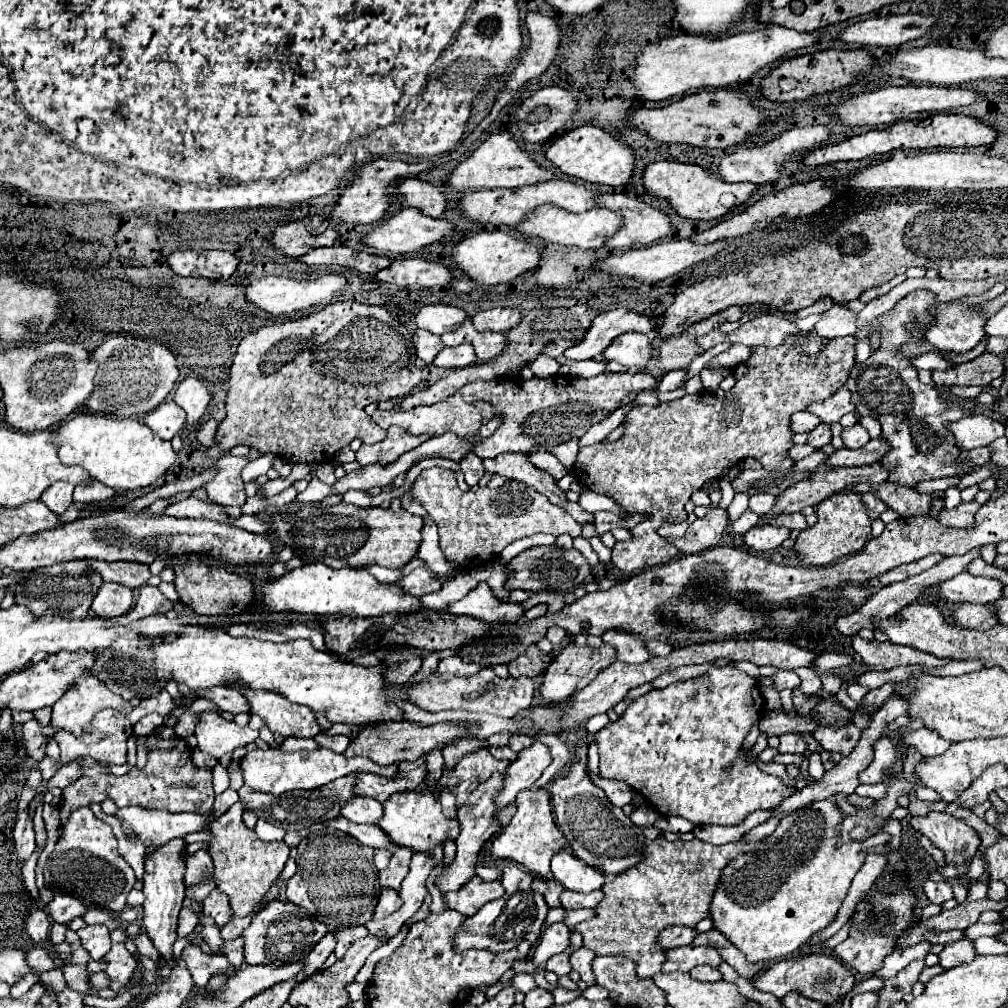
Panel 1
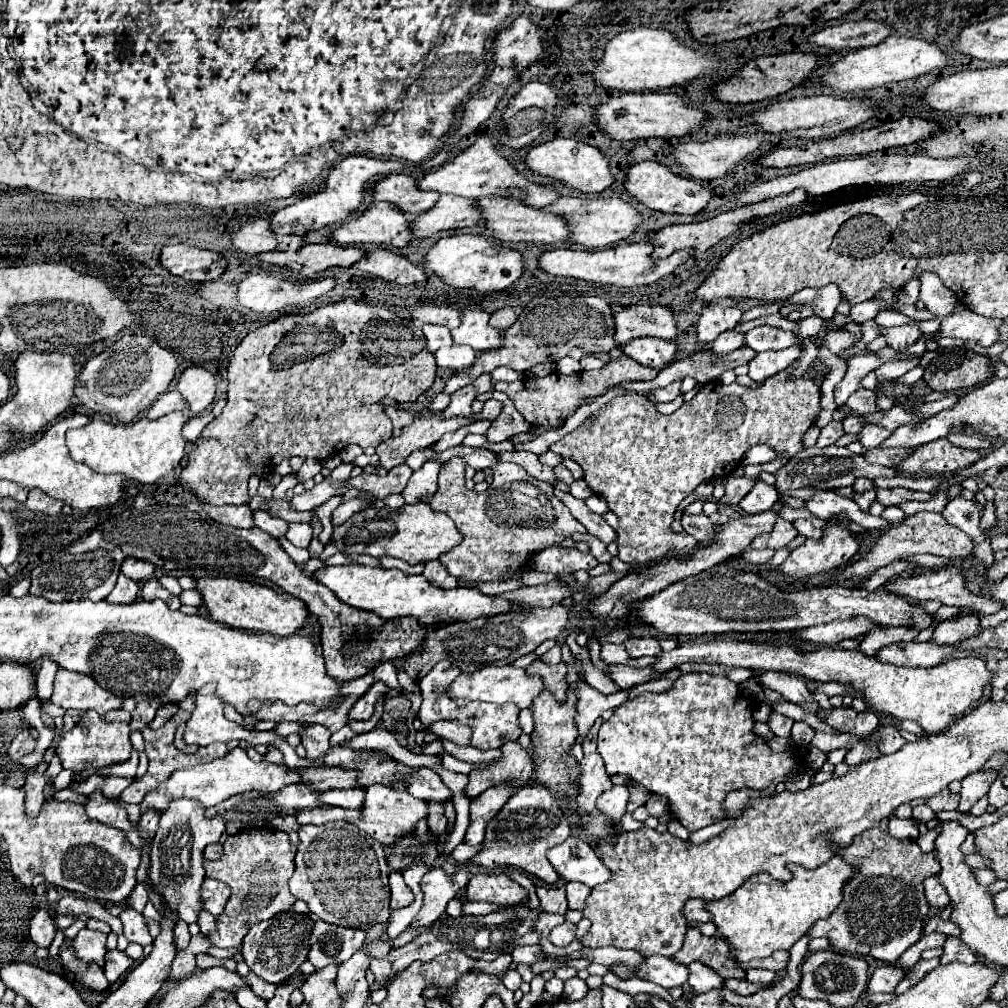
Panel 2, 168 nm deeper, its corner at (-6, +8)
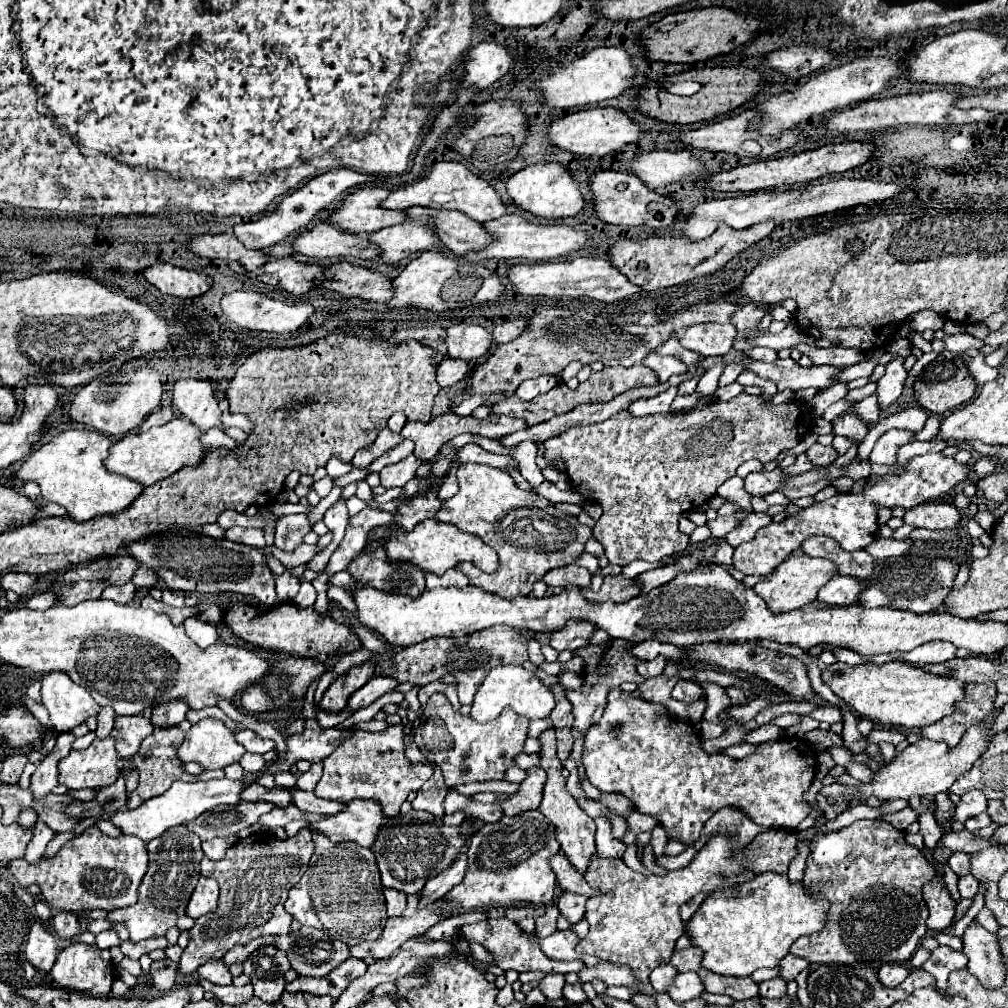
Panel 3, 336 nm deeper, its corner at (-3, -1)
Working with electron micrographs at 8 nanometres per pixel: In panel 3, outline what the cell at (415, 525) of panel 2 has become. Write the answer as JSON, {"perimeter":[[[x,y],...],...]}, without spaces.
{"perimeter":[[[440,520],[420,522],[412,532],[380,526],[380,528],[374,528],[370,534],[372,536],[384,536],[384,538],[388,538],[386,552],[388,552],[388,556],[390,556],[392,562],[396,562],[396,560],[412,562],[412,564],[420,566],[426,572],[442,574],[442,572],[446,572],[448,568],[454,568],[460,562],[472,562],[478,568],[482,568],[484,572],[488,572],[488,574],[496,572],[500,568],[496,550],[492,550],[488,544],[484,544],[478,536],[466,534],[460,528],[456,528],[454,524],[444,524]]]}

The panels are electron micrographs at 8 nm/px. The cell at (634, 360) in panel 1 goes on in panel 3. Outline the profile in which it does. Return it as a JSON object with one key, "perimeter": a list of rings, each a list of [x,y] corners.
{"perimeter":[[[652,352],[650,356],[646,356],[646,360],[642,364],[652,368],[658,374],[660,382],[666,382],[670,376],[678,376],[678,374],[686,374],[688,372],[688,366],[682,364],[678,358],[662,356],[658,352]]]}

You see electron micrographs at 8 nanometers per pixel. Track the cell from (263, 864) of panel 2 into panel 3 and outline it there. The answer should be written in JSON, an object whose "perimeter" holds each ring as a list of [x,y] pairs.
{"perimeter":[[[304,828],[294,838],[286,840],[280,840],[274,834],[252,834],[238,840],[218,862],[204,856],[200,862],[200,874],[218,880],[220,902],[214,912],[200,916],[194,922],[190,942],[180,958],[180,972],[194,974],[198,966],[222,958],[232,946],[248,944],[256,936],[290,932],[292,916],[284,910],[284,900],[288,898],[288,890],[300,882],[312,854],[314,842]]]}

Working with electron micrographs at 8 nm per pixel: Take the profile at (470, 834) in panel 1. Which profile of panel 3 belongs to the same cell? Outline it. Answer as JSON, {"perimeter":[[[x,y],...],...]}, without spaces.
{"perimeter":[[[410,894],[406,910],[400,916],[388,918],[382,936],[374,942],[362,942],[350,946],[350,956],[360,958],[366,964],[372,964],[392,954],[406,940],[424,934],[430,926],[434,926],[440,920],[442,914],[438,912],[438,908],[434,908],[434,904],[428,904],[426,908],[418,908],[418,894]]]}

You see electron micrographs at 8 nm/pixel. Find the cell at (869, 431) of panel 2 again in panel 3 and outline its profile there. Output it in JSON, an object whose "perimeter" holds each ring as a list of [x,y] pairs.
{"perimeter":[[[890,430],[890,432],[886,432],[876,442],[876,446],[870,454],[870,462],[872,464],[894,464],[898,448],[912,442],[912,440],[914,440],[912,430]]]}

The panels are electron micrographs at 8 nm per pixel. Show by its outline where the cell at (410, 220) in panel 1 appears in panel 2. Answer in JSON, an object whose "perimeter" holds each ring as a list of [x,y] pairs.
{"perimeter":[[[385,201],[373,203],[371,207],[367,207],[365,211],[347,219],[341,227],[337,227],[333,231],[333,241],[337,241],[339,245],[361,245],[361,247],[381,245],[385,249],[401,249],[409,241],[413,241],[411,221],[413,221],[413,215],[407,211],[401,211],[393,203],[385,203]]]}

